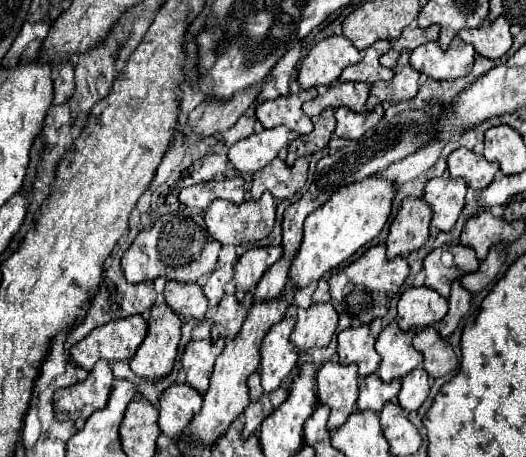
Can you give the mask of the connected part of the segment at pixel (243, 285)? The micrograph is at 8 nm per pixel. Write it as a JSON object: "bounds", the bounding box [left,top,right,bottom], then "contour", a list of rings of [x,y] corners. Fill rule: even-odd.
{"bounds":[234,247,280,301],"contour":[[[260,247],[246,251],[234,271],[234,283],[236,283],[236,297],[242,301],[248,293],[248,285],[258,285],[260,277],[268,271],[268,267],[280,257],[280,249],[272,251],[274,247]]]}

